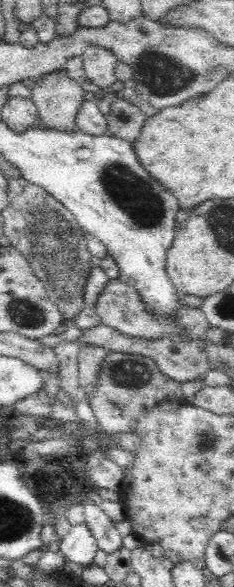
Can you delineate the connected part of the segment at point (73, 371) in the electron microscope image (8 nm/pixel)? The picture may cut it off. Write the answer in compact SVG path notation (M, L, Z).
M60 341L54 345L59 356L62 380L60 387L73 398L79 398L79 356L84 344L82 341Z

